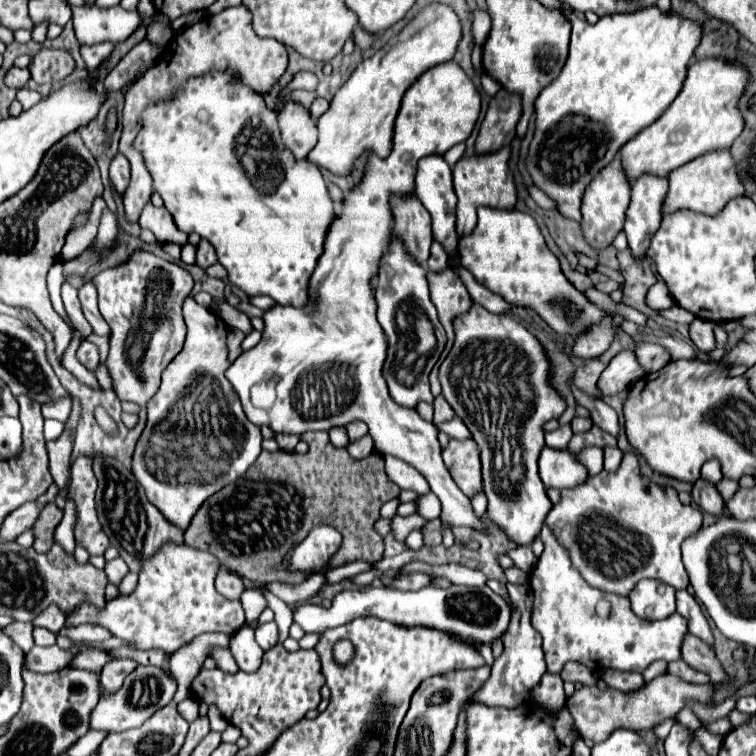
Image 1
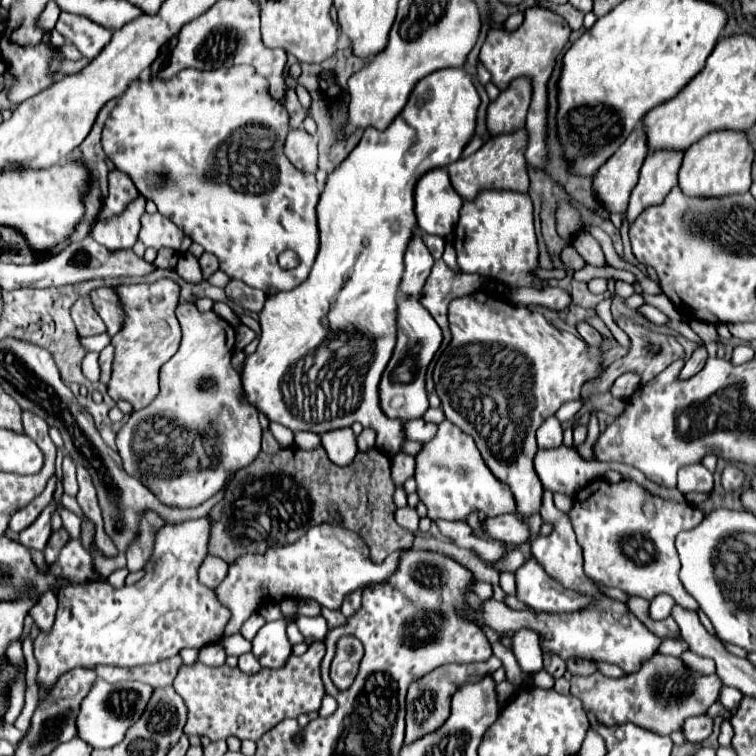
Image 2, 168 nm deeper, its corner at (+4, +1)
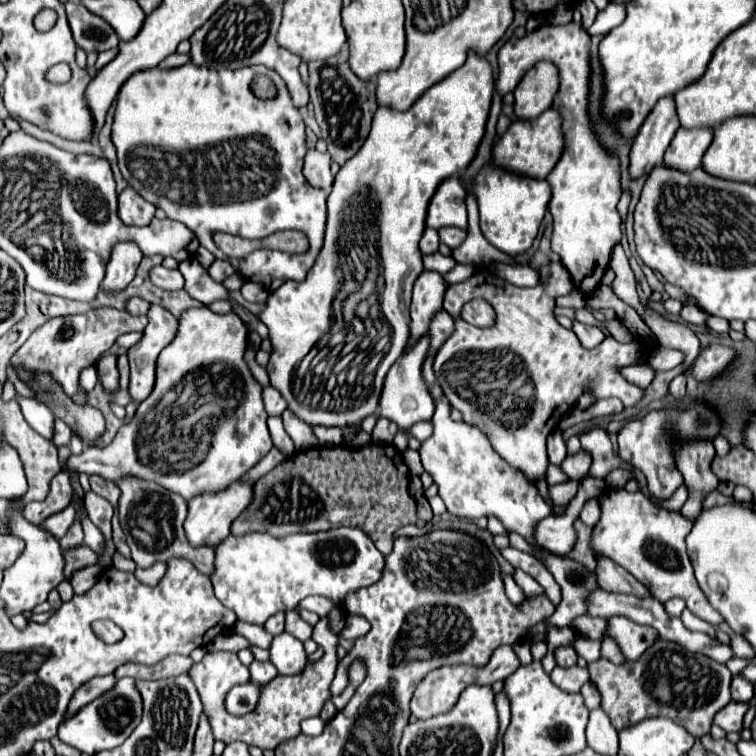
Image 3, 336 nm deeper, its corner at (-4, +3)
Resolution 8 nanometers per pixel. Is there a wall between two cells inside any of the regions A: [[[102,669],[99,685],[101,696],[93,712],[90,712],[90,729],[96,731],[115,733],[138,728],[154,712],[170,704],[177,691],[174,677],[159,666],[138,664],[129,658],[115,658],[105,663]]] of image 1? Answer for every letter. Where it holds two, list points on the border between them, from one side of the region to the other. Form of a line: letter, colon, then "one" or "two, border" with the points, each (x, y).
A: two, border (138, 664), (124, 678), (120, 687), (111, 694), (108, 694), (102, 688), (100, 682)

